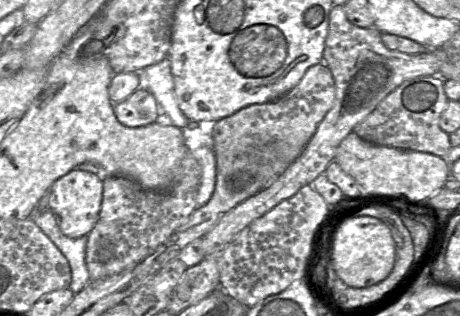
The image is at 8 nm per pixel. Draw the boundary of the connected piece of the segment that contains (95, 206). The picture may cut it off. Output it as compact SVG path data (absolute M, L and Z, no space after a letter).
M74 168L52 184L48 193L49 210L55 214L59 228L65 236L78 238L87 236L92 230L101 207L102 181L94 173Z

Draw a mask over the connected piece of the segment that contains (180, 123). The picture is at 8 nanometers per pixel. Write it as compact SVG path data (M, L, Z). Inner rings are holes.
M166 57L161 62L145 68L141 74L142 86L154 95L160 111L168 116L171 124L178 128L187 127L190 120L177 105L170 59Z

